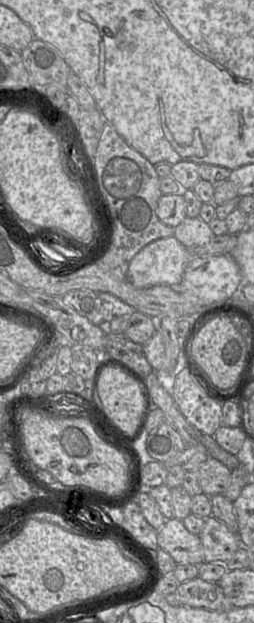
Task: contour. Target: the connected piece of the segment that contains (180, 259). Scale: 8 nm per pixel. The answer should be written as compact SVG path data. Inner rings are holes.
M173 236L155 240L143 247L131 260L127 280L137 288L178 285L182 281L187 264L193 257L199 256L192 256L190 251Z

